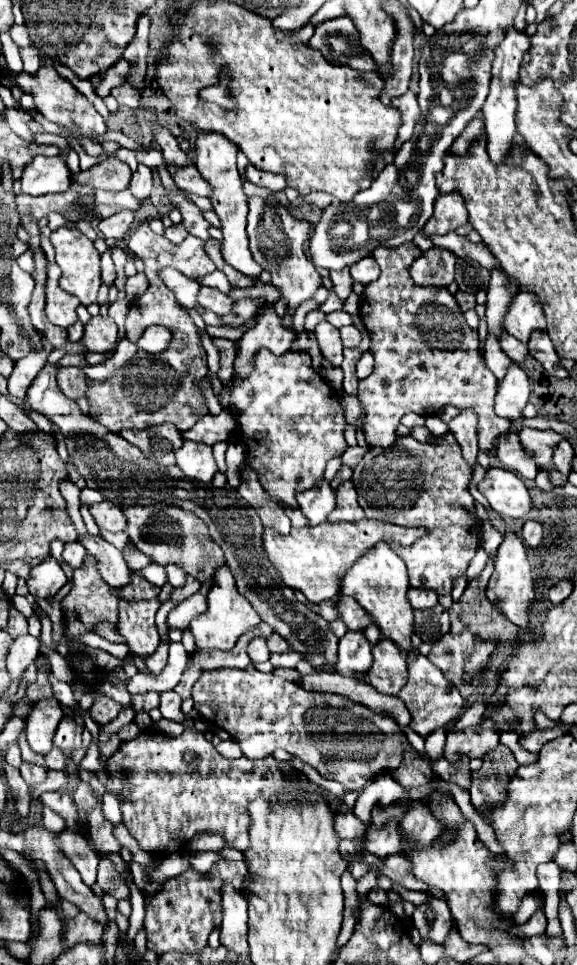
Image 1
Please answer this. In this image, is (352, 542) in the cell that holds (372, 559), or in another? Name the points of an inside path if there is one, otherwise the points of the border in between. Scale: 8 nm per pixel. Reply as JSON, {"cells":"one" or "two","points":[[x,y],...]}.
{"cells":"two","points":[[340,593],[340,581],[344,573],[368,549],[374,548],[375,544],[378,544],[380,541],[390,543]]}

